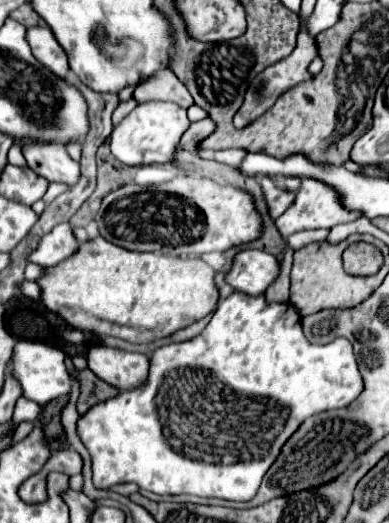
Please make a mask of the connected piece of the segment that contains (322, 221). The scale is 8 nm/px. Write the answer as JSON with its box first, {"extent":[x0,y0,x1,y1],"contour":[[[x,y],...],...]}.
{"extent":[276,178,360,238],"contour":[[[304,178],[302,188],[296,194],[296,200],[292,202],[292,206],[276,220],[276,226],[280,230],[280,234],[284,238],[288,238],[290,234],[298,232],[298,230],[310,230],[310,228],[332,228],[336,224],[342,222],[350,222],[360,218],[360,212],[350,212],[344,204],[342,204],[342,196],[338,194],[336,188],[332,188],[330,184],[316,180],[316,178]]]}

